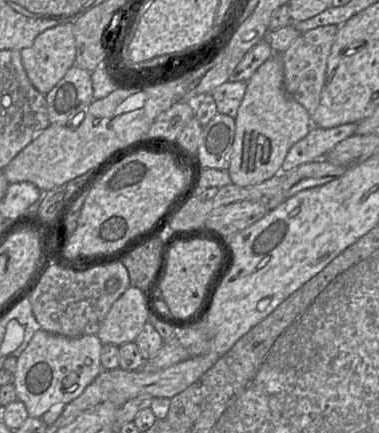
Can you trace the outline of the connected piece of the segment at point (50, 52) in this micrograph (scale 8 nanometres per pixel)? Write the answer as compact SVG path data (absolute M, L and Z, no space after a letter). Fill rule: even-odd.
M62 23L39 34L32 44L20 51L21 61L32 85L46 95L74 65L76 56L73 23Z

